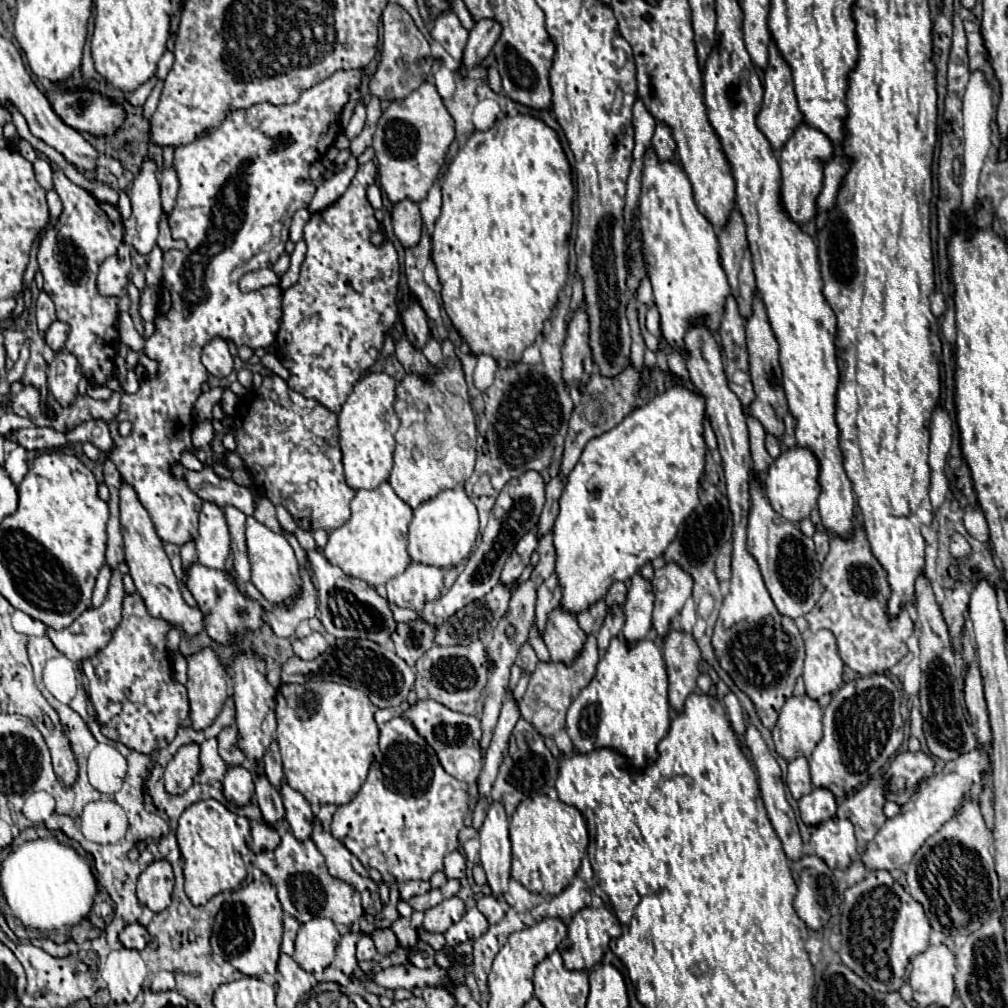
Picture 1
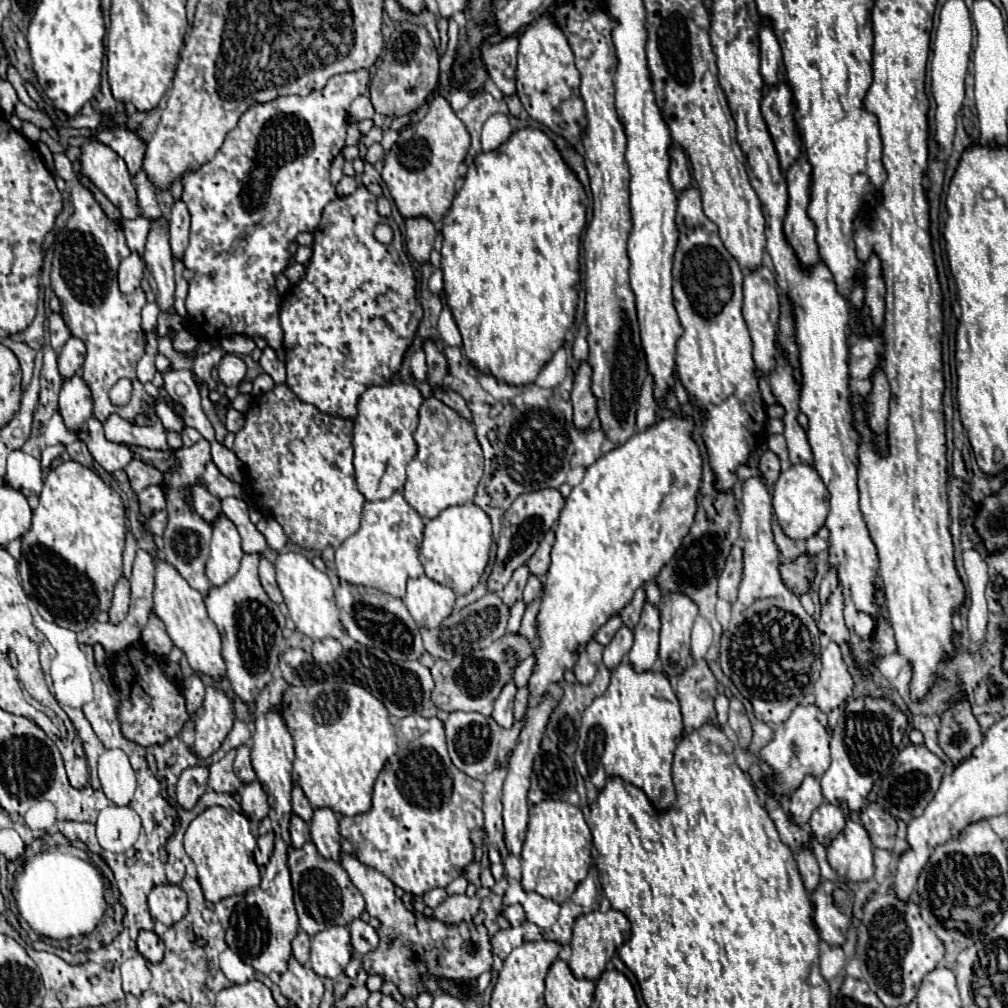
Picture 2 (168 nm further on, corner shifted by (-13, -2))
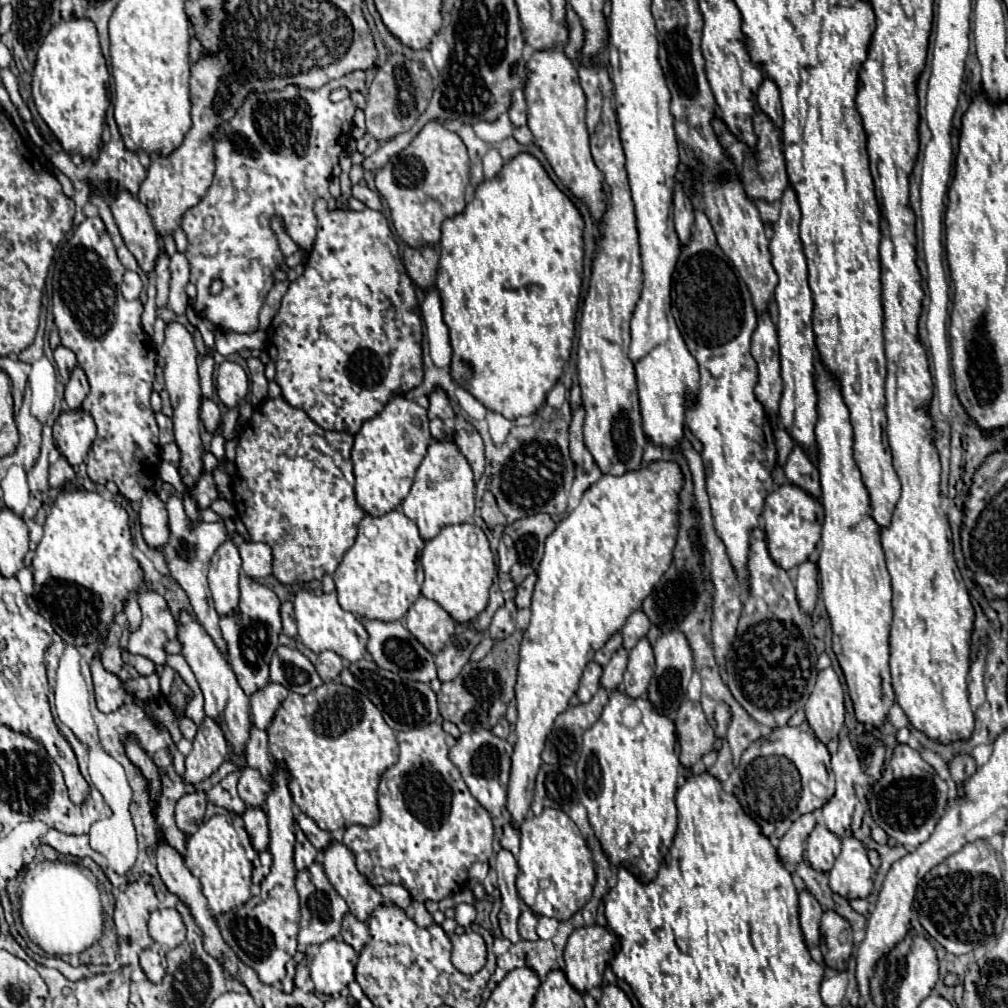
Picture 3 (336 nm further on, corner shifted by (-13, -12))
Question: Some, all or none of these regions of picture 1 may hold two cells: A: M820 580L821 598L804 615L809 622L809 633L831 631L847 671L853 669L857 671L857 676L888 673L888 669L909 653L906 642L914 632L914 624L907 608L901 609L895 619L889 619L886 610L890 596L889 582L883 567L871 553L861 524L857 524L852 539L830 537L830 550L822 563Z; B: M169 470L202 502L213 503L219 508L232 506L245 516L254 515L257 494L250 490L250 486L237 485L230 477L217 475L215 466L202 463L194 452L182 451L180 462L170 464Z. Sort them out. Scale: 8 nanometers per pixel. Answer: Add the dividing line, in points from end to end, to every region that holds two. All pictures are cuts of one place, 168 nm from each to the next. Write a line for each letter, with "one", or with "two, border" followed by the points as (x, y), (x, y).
A: one
B: two, border (179, 462), (192, 470), (199, 470), (204, 464)

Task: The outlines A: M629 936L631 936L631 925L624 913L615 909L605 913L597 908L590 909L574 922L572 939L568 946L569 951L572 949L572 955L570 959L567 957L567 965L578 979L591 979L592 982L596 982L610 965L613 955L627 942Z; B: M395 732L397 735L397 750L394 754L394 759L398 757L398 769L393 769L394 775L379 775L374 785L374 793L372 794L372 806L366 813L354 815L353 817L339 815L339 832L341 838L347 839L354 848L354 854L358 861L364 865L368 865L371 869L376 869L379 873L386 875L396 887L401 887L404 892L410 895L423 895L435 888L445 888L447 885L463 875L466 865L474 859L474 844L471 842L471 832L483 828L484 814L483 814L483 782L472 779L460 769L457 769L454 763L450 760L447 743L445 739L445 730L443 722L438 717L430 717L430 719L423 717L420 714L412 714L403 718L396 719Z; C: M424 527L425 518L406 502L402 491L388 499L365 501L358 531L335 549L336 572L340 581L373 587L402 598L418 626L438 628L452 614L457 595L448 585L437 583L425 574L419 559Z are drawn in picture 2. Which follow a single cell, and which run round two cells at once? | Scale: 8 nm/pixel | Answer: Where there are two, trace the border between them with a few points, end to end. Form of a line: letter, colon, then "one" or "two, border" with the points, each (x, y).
A: one
B: one
C: two, border (425, 574), (411, 577), (406, 582), (403, 598)

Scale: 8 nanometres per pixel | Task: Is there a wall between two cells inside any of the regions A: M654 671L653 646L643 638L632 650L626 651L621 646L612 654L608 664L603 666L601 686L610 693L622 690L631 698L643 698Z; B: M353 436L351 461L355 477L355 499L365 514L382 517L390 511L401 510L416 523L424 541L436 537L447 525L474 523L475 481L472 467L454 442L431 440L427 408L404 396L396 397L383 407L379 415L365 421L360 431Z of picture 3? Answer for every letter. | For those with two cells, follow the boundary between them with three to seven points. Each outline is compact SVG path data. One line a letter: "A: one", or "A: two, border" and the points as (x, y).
A: two, border (629, 651), (628, 660), (622, 674), (622, 689)
B: two, border (432, 441), (427, 446), (425, 455), (415, 470), (409, 492), (401, 502), (401, 509)

